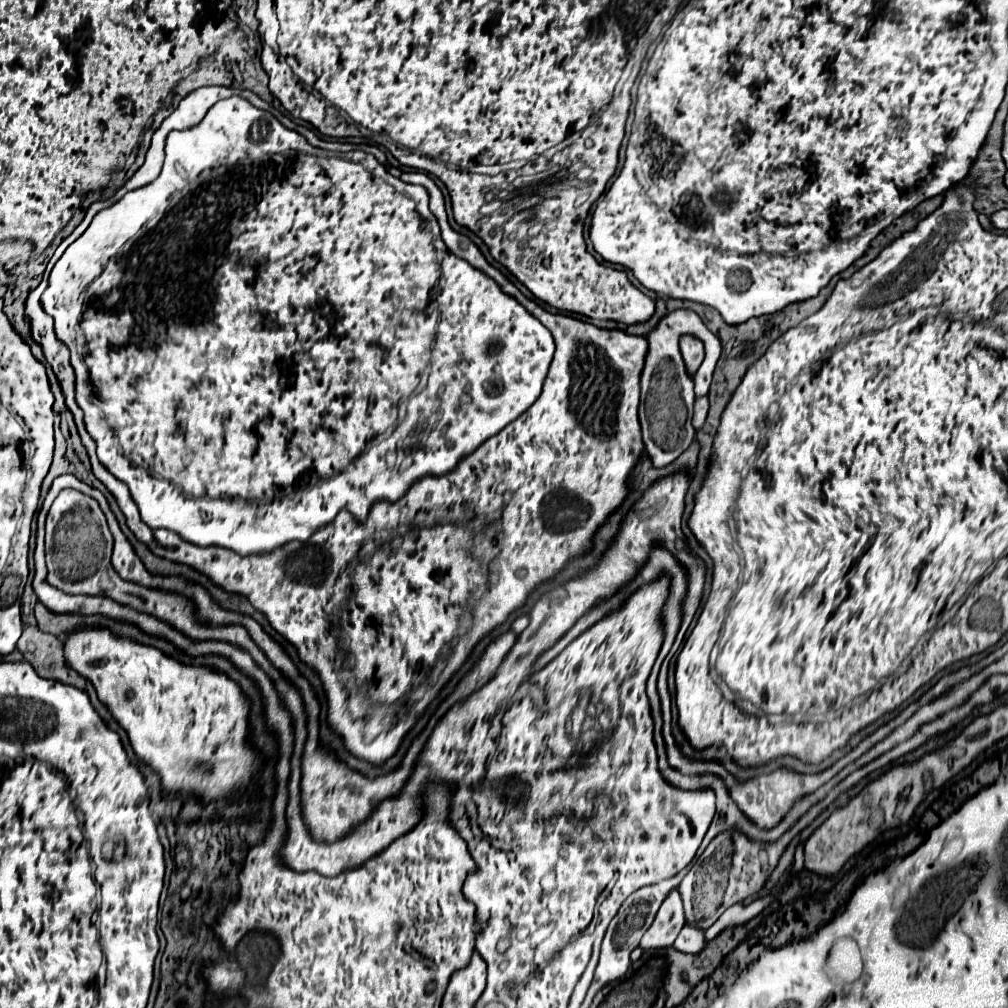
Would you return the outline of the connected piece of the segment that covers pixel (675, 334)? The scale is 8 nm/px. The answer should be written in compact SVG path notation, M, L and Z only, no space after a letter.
M677 308L673 312L665 314L661 318L661 322L651 330L651 334L647 334L647 336L653 336L651 346L649 346L649 362L653 362L657 366L657 354L669 354L669 338L679 338L681 334L693 334L693 336L701 338L703 344L705 344L705 350L709 352L709 360L717 360L719 358L719 354L721 354L721 342L719 342L719 338L713 332L709 332L709 328L705 326L705 322L693 310Z

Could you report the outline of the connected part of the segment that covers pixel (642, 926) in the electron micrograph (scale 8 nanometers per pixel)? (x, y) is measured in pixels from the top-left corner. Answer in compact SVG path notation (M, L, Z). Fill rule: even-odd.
M671 878L671 880L663 880L663 882L657 882L657 884L651 884L651 886L643 886L639 890L635 890L619 908L619 912L613 916L607 932L605 932L605 938L603 938L603 946L601 946L601 958L599 958L599 964L597 964L597 970L595 970L595 978L591 982L591 988L587 992L587 998L583 1002L583 1006L589 1006L593 996L605 986L609 984L611 980L615 978L623 978L627 974L627 968L629 968L629 954L633 948L639 946L639 940L643 936L643 932L651 926L657 910L659 910L659 904L663 902L663 898L667 896L667 892L671 888L675 888L679 884L677 878Z

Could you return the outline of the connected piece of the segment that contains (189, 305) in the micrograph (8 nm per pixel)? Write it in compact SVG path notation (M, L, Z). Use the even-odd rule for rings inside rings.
M233 96L233 98L227 98L227 100L219 100L219 102L217 102L217 104L213 104L213 106L211 106L211 108L209 108L209 112L207 112L207 114L205 114L205 118L203 118L203 120L201 120L201 122L199 122L199 124L197 124L197 126L193 126L193 128L187 128L187 130L173 130L173 132L169 132L169 136L167 136L167 142L165 142L165 164L163 164L163 168L161 168L161 174L159 174L159 176L157 176L157 178L155 178L155 180L153 180L153 182L151 182L151 184L145 184L145 186L141 186L141 188L137 188L137 190L133 190L133 192L127 192L127 194L125 194L125 196L123 196L123 198L121 198L121 200L119 200L119 202L115 202L115 204L113 204L113 206L111 206L111 208L105 208L105 210L101 210L101 212L97 212L97 214L95 214L95 218L93 218L93 222L91 222L91 224L89 224L89 228L87 228L87 230L85 230L85 232L83 232L83 234L81 234L81 236L79 236L79 238L77 238L77 240L75 240L75 242L73 242L73 244L71 244L71 246L69 246L69 248L67 248L67 250L65 250L65 252L63 252L63 256L61 256L61 258L59 258L59 260L57 260L57 264L55 264L55 266L53 266L53 272L51 272L51 276L49 276L49 288L47 288L47 290L45 290L45 292L43 292L43 306L45 306L45 312L49 312L49 314L51 314L51 316L53 316L53 320L55 320L55 334L57 334L57 336L59 336L59 340L63 340L63 342L65 342L65 344L67 344L67 348L69 348L69 350L71 350L71 366L73 366L73 368L75 368L75 376L77 376L77 380L75 380L75 390L77 390L77 404L79 404L79 406L81 406L81 410L83 410L83 412L85 412L85 424L87 424L87 432L89 432L89 434L91 434L91 436L93 436L93 438L95 438L95 442L97 442L97 456L99 456L99 460L101 460L101 462L103 462L103 466L105 466L105 468L107 468L107 470L109 470L109 472L113 472L113 474L115 474L115 476L117 476L117 478L119 478L119 480L123 480L123 482L125 482L125 484L127 484L127 486L129 486L129 490L131 490L131 496L133 496L133 500L135 500L135 504L137 504L137 506L139 506L139 512L141 512L141 520L143 520L143 522L145 522L145 524L149 524L149 526L151 526L151 528L167 528L167 530L173 530L173 532L177 532L177 534L179 534L179 536L181 536L181 538L183 538L183 540L187 540L187 542L193 542L193 544L203 544L203 546L207 546L207 544L219 544L219 546L225 546L225 548L231 548L231 550L235 550L235 552L239 552L239 554L241 554L241 556L251 556L251 554L271 554L271 552L273 552L273 550L275 550L275 548L279 548L279 546L283 546L283 544L287 544L287 542L291 542L291 540L299 540L299 542L307 542L307 540L309 540L309 538L311 538L311 536L313 536L313 534L315 534L315 532L317 532L317 530L319 530L319 528L323 528L323 526L327 526L327 524L331 524L331 522L333 522L333 520L335 520L335 516L337 516L337 514L339 514L339 512L341 512L341 510L347 510L347 512L349 512L349 514L351 514L351 516L353 516L353 518L355 518L355 520L359 520L359 522L363 522L363 520L367 520L367 516L369 516L369 510L371 510L371 506L373 506L373 504L375 504L375 502L379 502L379 500L389 500L389 502L395 502L395 500L399 500L399 498L403 498L403 496L405 496L405 494L407 494L407 490L409 490L409 488L411 488L411 486L413 486L413 482L417 482L417 480L421 480L421 478L425 478L425 476L443 476L443 474L447 474L447 472L453 472L453 470L455 470L455 468L457 468L457 464L459 464L459 462L461 462L461 460L463 460L463 458L467 458L467 456L469 456L469 454L471 454L471 452L473 452L473 450L477 450L477 446L479 446L479 444L483 444L483 442L485 442L485 440L487 440L487 438L491 438L491 436L493 436L493 434L497 434L497 432L499 432L499 430L501 430L501 428L505 428L505 426L507 426L507 424L509 424L509 422L513 422L513 420L515 420L515 418L519 418L519 416L521 416L521 414L523 414L523 412L525 412L525 410L527 410L527 408L529 408L529 406L531 406L531 404L533 404L533 402L535 402L535 400L537 400L537 398L539 398L539 394L541 394L541 388L543 388L543 382L545 382L545 378L547 378L547 370L549 370L549 364L551 364L551 360L553 360L553 350L555 350L555 342L553 342L553 336L551 336L551 332L549 332L549 330L547 330L547 328L545 328L545 326L543 326L543 324L541 324L541 322L539 322L539 320L535 320L535 316L533 316L533 314L531 314L531 312L527 312L527 310L523 310L523 306L521 306L521 304L519 304L519 302L517 302L517 300L515 300L515 298L513 298L513 296L509 296L509 294L505 294L505 292L503 292L503 290L501 290L501 286L499 286L499 284L497 284L497 282L495 282L495 280L493 280L493 278L491 278L491 276L487 276L487 274L485 274L485 272L479 272L479 270L477 270L477 268L473 268L473 266L471 266L471 264L467 264L467 260L461 260L461 258L457 258L457 256L453 256L453 254L451 254L451 252L449 252L449 250L447 250L447 248L443 248L443 268L441 268L441 256L439 256L439 252L437 252L437 250L435 250L435 246L433 246L433 236L435 236L435 234L439 234L439 238L441 238L441 232L439 232L439 222L437 222L437 218L435 218L435 216L433 216L433 212L431 212L431 210L429 210L429 194L428 194L428 192L427 192L427 190L425 190L425 188L424 188L424 187L423 187L423 186L420 186L420 185L415 185L415 184L407 184L407 183L404 183L404 182L403 182L403 181L402 181L402 180L401 180L401 179L400 179L400 178L397 178L397 177L394 177L394 176L392 176L392 175L391 175L391 174L389 174L389 173L388 173L388 172L387 172L387 171L385 171L385 169L386 169L386 168L385 168L385 167L384 167L384 165L383 165L383 164L381 164L381 163L379 163L379 162L378 162L378 160L377 160L377 159L376 159L376 158L375 158L375 157L374 157L374 156L367 156L367 154L365 154L365 153L364 153L364 152L363 152L363 151L361 151L361 150L359 150L359 149L356 149L356 150L353 150L353 151L349 151L349 152L348 152L348 153L342 153L342 156L325 156L325 152L321 152L321 150L319 150L319 148L317 148L317 152L313 152L313 154L309 154L309 152L303 152L303 150L299 150L299 148L313 148L313 146L309 146L309 142L307 142L307 140L305 140L305 138L303 138L303 136L301 136L301 134L299 134L299 132L295 132L295 130L289 130L289 128L285 128L285 126L283 126L283 124L281 124L281 122L279 122L279 120L277 120L277 118L275 118L275 116L273 116L273 114L271 114L271 112L267 112L267 110L259 110L259 108L255 108L255 106L253 106L253 104L251 104L251 102L249 102L249 100L245 100L245 98L241 98L241 96ZM265 148L289 148L289 150L285 150L285 152L265 152ZM237 188L241 188L241 194L249 194L249 196L251 196L251 198L249 198L249 200L247 200L247 206L249 206L249 202L251 202L251 208L245 208L245 210L219 210L219 208L227 208L227 206L223 206L223 204L225 204L225 200L227 200L227 196L233 196L233 194L235 194L235 192L237 192ZM165 200L169 200L169 204L167 204L167 206L165 206L165 208L163 208L163 210L159 210L159 216L157 216L157 218L159 218L159 220L161 220L161 224L163 224L163 226L165 226L165 232L167 232L167 228L171 228L171 232L173 232L173 234L171 234L171 236L167 236L167 240L163 240L163 238L165 238L165 236L161 236L161 234L157 234L157 232L145 232L145 230L143 230L143 232L141 232L141 230L139 230L139 228L141 228L141 226L143 226L143 224L145 224L145 222L147 222L147 220L149 220L149 218L153 218L153 214L155 214L155 204L163 204L163 202L165 202ZM211 204L213 204L213 206L215 206L215 204L219 204L219 206L215 206L215 208L211 208L211 210L209 210L209 212L211 212L211 218L207 218L207 206L211 206ZM185 232L193 232L193 234L191 234L191 242L181 242L181 240L185 240ZM115 248L119 248L119 252L117 252L117 260L115 260L115 262L111 262L111 266L105 266L105 264L107 264L107 260L109 260L109 258L111 258L111 256L115 256ZM163 260L165 260L165 270L153 270L153 268L155 268L155 266L157 266L157 264L163 264ZM147 274L149 274L149 286L145 286L145 294L143 294L143 298L141 298L141 278L147 278ZM133 330L135 330L135 360L133 360L133 356L129 356L129 352L131 352L131 350L129 350L129 344L127 344L127 338L129 338L129 334L131 334L131 332L133 332ZM433 342L435 342L435 344L439 344L439 352L433 352L433 354L431 354L431 346L433 346ZM429 360L431 360L431 374L429 374L429 382L427 382L427 388L425 388L425 390L423 390L423 392L419 392L419 394L417 394L417 396L413 396L413 398L411 398L411 394L413 394L413 392L415 392L415 388L417 388L417 386L419 386L419 378L421 378L421 372L423 372L423 370L425 370L425 366L427 366L427 364L429 364ZM133 362L135 362L135 368L133 368L133 374L135 374L135 376L133 376L133 374L127 374L127 368L129 368L129 364L133 364ZM401 398L411 398L411 404L407 404L407 416L405 416L405 420L403 420L403 422L401 422L401 424L399 424L399 426L397 426L397 428L395 428L395 432L393 432L393 434L391 434L391 436L389 436L389 438L387 438L387 440L383 440L383 442L381 442L381 444L377 444L377 446L373 446L373 448L369 448L369 444L371 444L371 442L373 442L373 440L375 440L375 438L377 438L377 436L379 436L379 434L383 434L383 432L385 432L385 430L387 430L387 428L389 428L389 426L393 426L393 424L395 424L395 420L397 420L397 408L399 408L399 404L401 404Z

